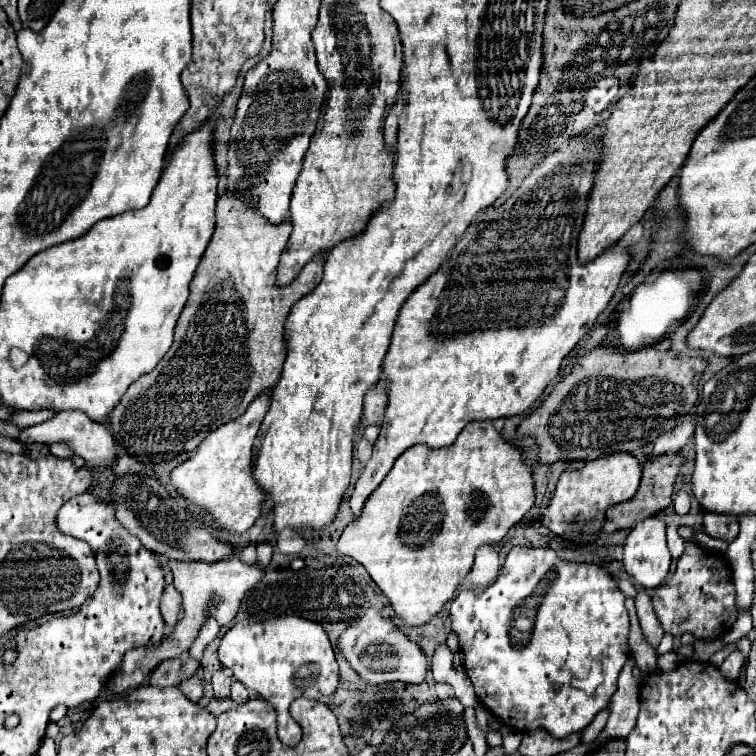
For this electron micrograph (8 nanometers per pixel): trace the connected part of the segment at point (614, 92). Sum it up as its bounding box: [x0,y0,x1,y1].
[583,77,621,113]

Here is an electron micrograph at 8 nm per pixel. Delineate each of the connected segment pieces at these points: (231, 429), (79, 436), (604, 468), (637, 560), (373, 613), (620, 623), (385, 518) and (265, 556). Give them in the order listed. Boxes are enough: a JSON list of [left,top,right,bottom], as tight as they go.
[[171,393,269,533],[19,411,117,471],[539,453,641,543],[623,517,671,589],[339,609,429,685],[451,547,629,739],[337,421,533,625],[257,543,273,567]]

